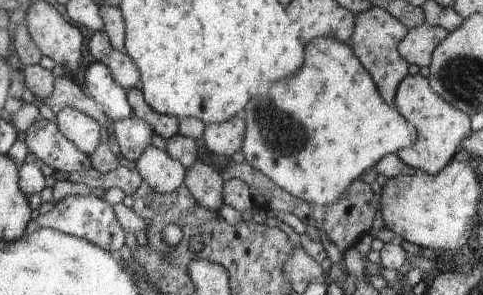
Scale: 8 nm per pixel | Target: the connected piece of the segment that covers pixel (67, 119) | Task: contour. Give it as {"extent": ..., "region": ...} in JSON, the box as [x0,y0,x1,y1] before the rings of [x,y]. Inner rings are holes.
{"extent":[55,107,100,154],"region":[[[73,107],[55,114],[59,130],[83,153],[91,154],[100,143],[100,123]]]}

